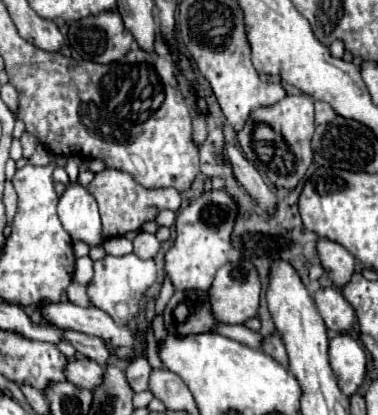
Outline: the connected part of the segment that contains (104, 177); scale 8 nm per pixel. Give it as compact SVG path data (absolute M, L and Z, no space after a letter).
M106 168L94 176L94 180L88 186L90 194L96 198L102 218L102 236L114 238L124 236L130 230L140 230L144 222L152 222L160 210L172 210L178 212L182 204L182 194L176 188L144 188L140 186L128 172Z

